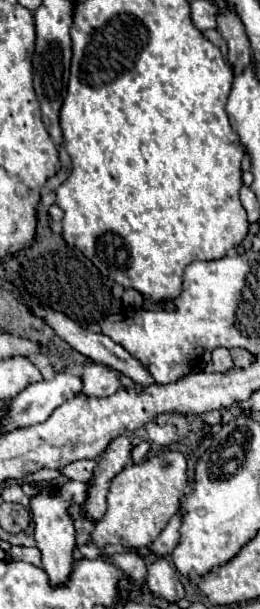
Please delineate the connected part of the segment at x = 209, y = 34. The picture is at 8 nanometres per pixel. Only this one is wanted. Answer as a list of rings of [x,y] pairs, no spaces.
[[[208,29],[208,31],[204,31],[202,33],[208,41],[212,41],[216,47],[220,47],[220,51],[226,55],[228,53],[228,45],[226,45],[226,41],[224,41],[224,37],[220,35],[220,31],[218,29]]]

